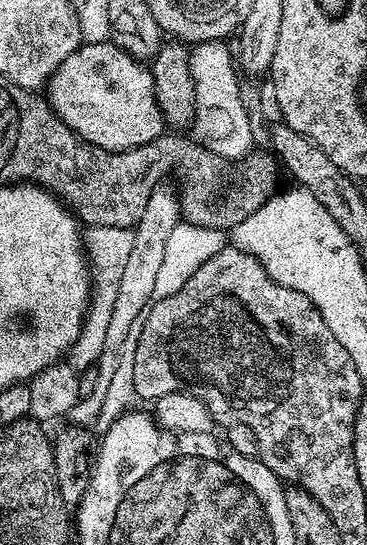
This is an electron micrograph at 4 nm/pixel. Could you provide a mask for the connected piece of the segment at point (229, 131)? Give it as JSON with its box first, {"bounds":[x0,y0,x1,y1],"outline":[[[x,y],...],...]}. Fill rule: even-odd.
{"bounds":[188,40,253,160],"outline":[[[204,40],[201,44],[191,49],[188,61],[190,62],[190,74],[194,78],[194,90],[196,91],[196,132],[198,143],[203,148],[208,148],[214,154],[218,154],[227,160],[242,160],[253,151],[252,145],[252,120],[248,117],[248,108],[244,105],[244,96],[240,93],[240,80],[236,77],[238,64],[234,59],[234,52],[227,48],[224,40]]]}

